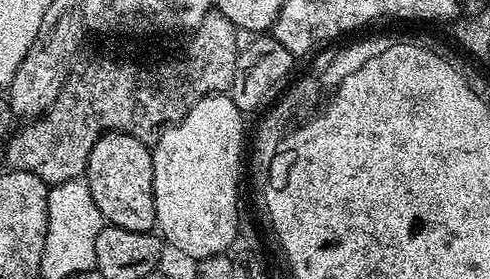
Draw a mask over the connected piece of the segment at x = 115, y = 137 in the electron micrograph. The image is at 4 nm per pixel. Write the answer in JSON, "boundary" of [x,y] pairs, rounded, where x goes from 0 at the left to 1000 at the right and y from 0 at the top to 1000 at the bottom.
{"boundary":[[[218,473],[190,523],[178,570],[173,642],[190,695],[190,724],[198,724],[198,753],[206,753],[218,803],[247,810],[247,824],[280,824],[282,832],[304,832],[318,814],[308,548],[310,534],[302,520],[290,516],[280,495],[253,473]]]}

